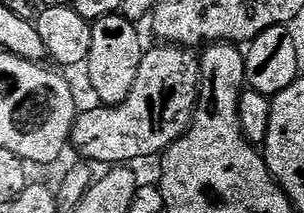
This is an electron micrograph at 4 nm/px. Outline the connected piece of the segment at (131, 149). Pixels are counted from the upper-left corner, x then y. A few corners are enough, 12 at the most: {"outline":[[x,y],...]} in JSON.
{"outline":[[149,46],[130,97],[81,110],[89,164],[163,156],[192,124],[200,60]]}

